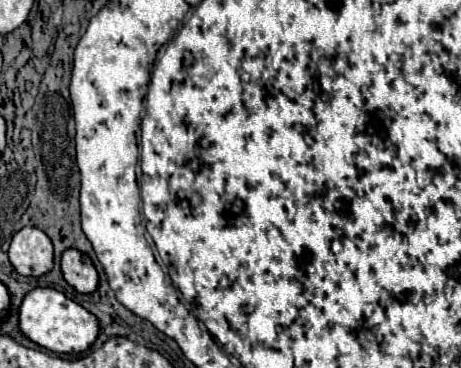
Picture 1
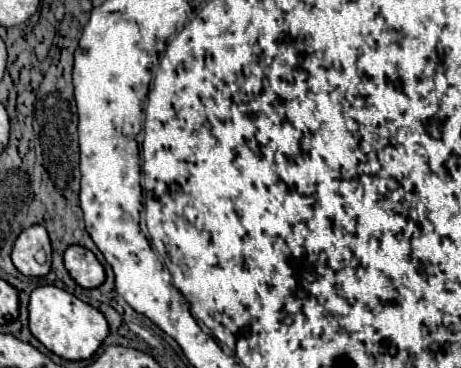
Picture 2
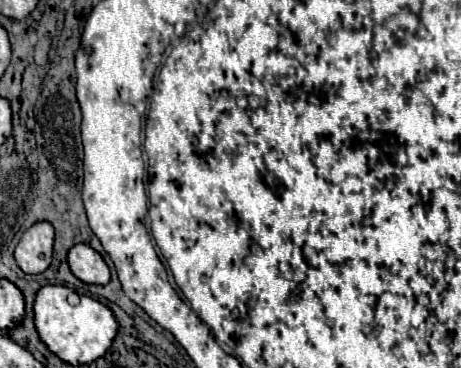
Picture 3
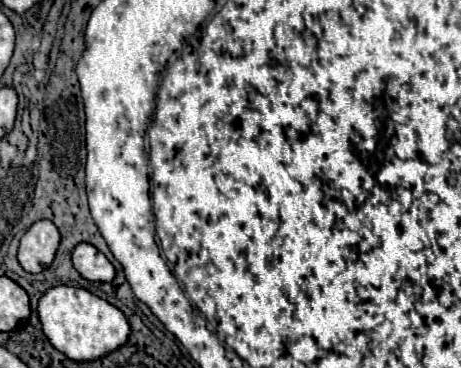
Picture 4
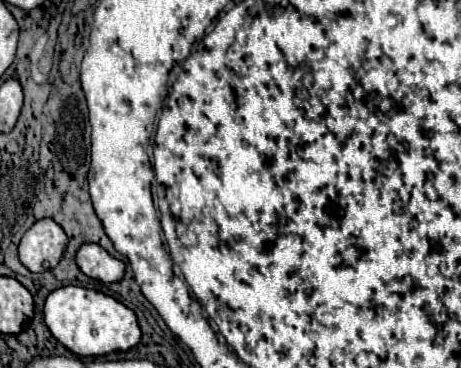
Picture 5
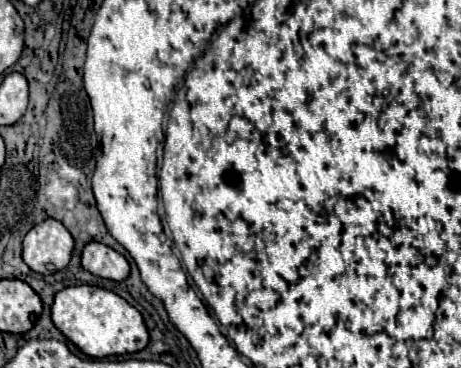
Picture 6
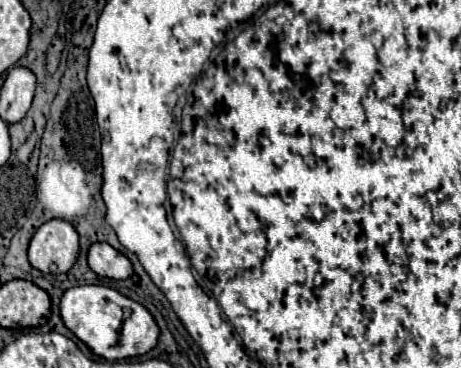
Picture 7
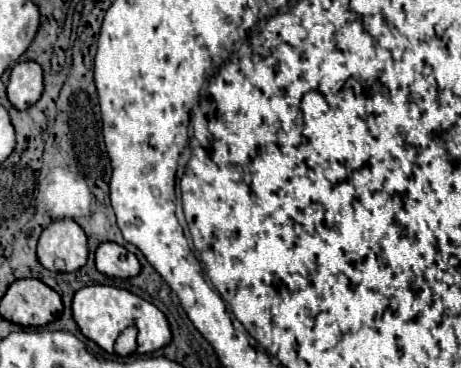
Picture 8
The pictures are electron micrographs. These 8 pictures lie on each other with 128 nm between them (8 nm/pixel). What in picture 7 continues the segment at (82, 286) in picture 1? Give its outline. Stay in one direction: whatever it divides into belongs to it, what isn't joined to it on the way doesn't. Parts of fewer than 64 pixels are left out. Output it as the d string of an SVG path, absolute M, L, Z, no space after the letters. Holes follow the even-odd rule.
M96 242L90 246L88 264L96 274L106 278L124 280L132 276L132 262L124 254L120 254L116 248L104 242Z

